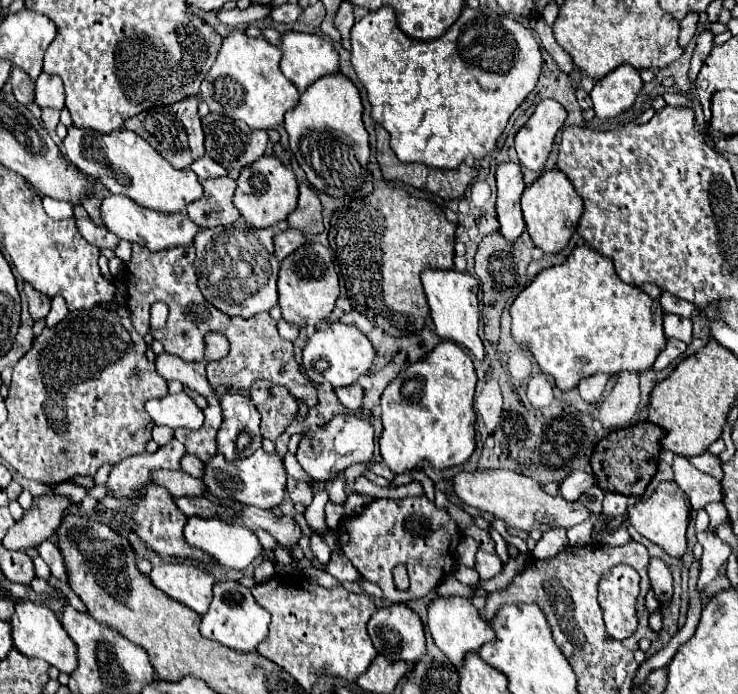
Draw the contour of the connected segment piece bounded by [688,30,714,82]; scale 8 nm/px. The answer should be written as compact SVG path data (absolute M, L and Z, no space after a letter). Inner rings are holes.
M704 30L698 34L696 38L696 50L694 50L694 56L692 56L692 62L690 62L690 80L694 82L702 64L704 64L704 58L712 52L714 48L714 34L710 30Z

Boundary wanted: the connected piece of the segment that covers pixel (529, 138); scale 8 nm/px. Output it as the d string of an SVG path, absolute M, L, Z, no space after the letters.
M542 100L526 126L516 134L514 146L520 158L520 164L530 170L542 170L558 130L564 126L566 110L556 100Z

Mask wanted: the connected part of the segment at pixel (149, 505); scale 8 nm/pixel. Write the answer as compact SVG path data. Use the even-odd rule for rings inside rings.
M172 440L170 444L158 448L156 454L144 452L140 456L132 456L132 458L126 458L124 462L114 464L112 470L110 470L110 480L106 484L108 498L130 500L130 504L126 508L106 510L102 516L110 524L114 524L116 514L128 516L130 518L130 528L128 530L134 532L148 548L152 548L162 558L184 558L184 560L200 560L204 564L210 564L212 562L210 554L194 550L194 546L188 546L188 542L184 542L184 522L188 522L188 516L184 516L180 512L180 508L176 506L176 498L168 492L168 488L152 482L152 472L158 470L158 468L162 468L162 470L182 470L180 462L182 462L184 454L186 454L184 446L178 440Z

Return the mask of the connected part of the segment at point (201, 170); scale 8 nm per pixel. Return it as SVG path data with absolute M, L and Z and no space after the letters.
M208 156L196 160L196 162L192 164L192 170L196 172L196 176L198 176L200 182L204 182L204 180L208 180L208 178L220 178L220 176L228 174L218 162L212 162L212 158L208 158Z

